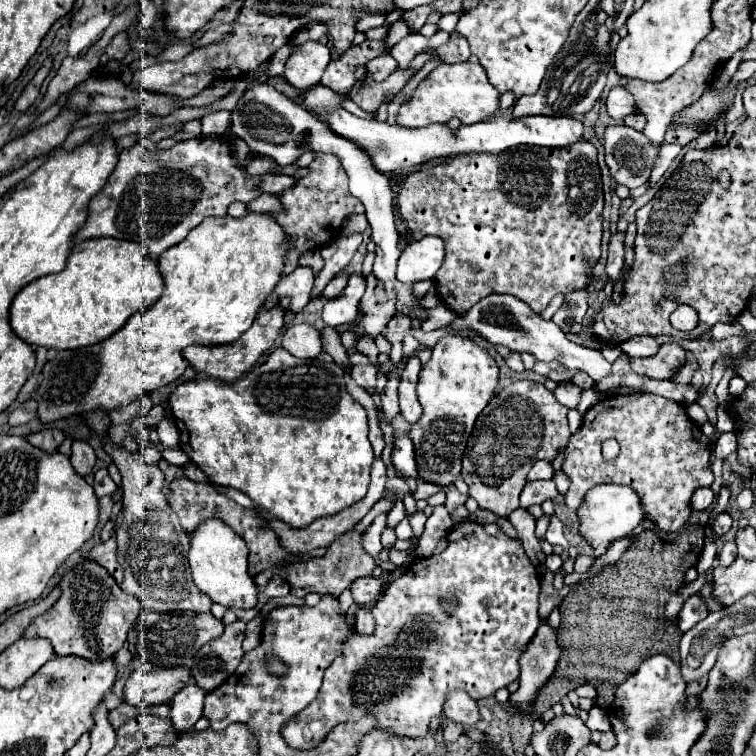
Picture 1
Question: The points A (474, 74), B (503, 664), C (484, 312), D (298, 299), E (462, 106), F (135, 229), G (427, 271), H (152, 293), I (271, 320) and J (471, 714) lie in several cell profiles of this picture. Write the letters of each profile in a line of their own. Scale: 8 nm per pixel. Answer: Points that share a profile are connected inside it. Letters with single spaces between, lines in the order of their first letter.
A E
B
C
D
F
G
H
I
J

